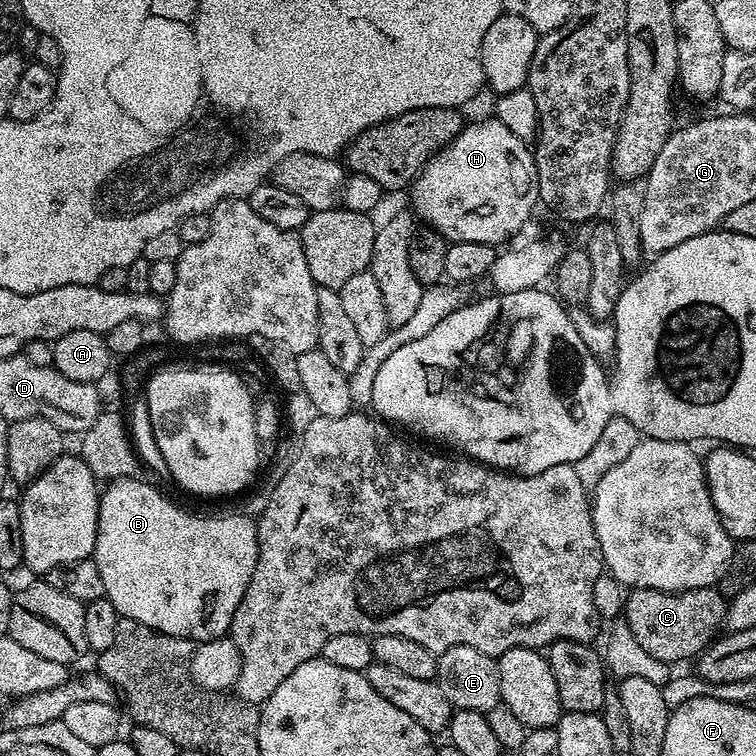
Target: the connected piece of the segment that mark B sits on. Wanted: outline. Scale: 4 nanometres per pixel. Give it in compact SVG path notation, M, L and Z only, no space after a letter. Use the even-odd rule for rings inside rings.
M140 478L115 479L105 488L108 489L100 492L94 559L98 570L102 573L105 597L113 603L117 615L125 620L142 622L142 626L150 626L162 634L174 634L193 642L216 640L225 635L231 629L234 610L238 610L238 602L242 602L242 594L246 594L246 586L250 586L250 578L258 562L257 521L253 517L251 520L248 516L191 516L190 513L183 512L178 505L171 504L158 489L143 484Z

